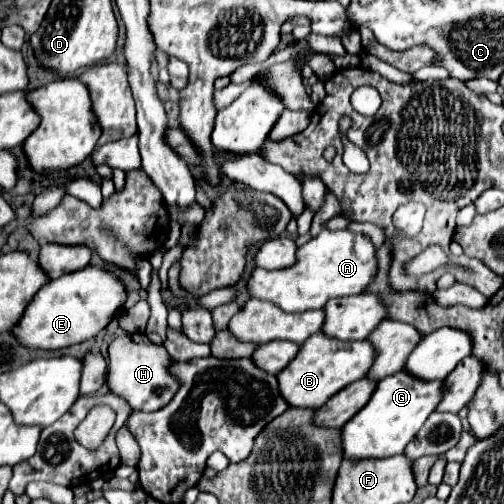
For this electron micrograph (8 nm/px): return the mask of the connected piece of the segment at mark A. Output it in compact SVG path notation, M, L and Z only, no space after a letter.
M324 230L298 250L298 262L284 270L256 268L250 276L250 296L270 300L284 312L304 312L324 308L332 298L354 296L368 290L378 274L376 246L366 234L352 230Z

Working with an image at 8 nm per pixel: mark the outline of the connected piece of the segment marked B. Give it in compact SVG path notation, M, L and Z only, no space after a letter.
M318 332L300 346L296 360L292 360L292 364L288 364L288 368L284 368L284 372L278 374L282 396L288 400L290 406L320 408L344 386L362 380L372 368L374 360L376 348L372 346L370 340L342 342L338 338L326 336L324 332Z

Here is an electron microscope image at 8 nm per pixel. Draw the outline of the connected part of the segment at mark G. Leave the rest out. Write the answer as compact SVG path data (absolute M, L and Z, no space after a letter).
M400 370L378 382L372 400L342 428L344 458L384 458L402 454L406 444L418 434L426 418L436 412L444 398L444 380L422 380Z

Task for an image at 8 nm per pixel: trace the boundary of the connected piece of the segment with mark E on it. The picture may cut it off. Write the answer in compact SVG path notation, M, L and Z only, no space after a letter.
M86 266L72 274L50 280L28 304L22 322L16 326L16 338L30 348L60 350L98 336L126 302L124 284L102 266Z

